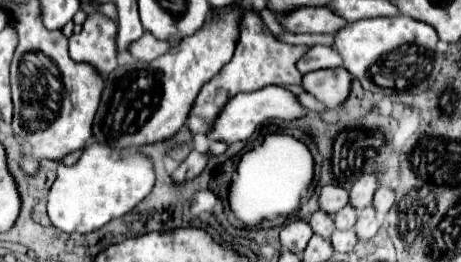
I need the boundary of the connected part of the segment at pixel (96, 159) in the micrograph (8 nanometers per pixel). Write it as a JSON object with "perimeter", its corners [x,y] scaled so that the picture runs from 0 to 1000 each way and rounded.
{"perimeter":[[[204,546],[182,569],[161,630],[126,615],[126,676],[104,737],[104,828],[139,889],[195,889],[234,844],[286,805],[330,721],[334,653],[325,607],[304,576],[252,576],[234,553]]]}

